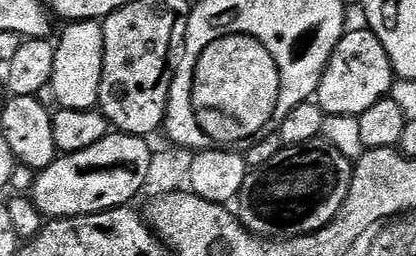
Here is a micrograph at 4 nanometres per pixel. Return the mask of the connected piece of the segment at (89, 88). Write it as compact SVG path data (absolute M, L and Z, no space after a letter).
M94 19L72 21L55 40L54 73L50 92L63 109L93 110L100 102L102 69L104 68L104 25Z

